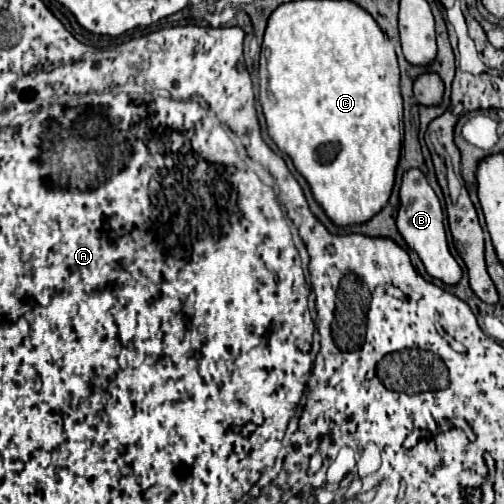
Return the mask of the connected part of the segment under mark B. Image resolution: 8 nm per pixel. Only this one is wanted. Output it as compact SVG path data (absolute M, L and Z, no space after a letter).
M418 168L408 170L402 176L402 186L400 186L400 210L398 210L398 218L396 218L398 232L406 240L408 248L414 250L420 256L428 276L432 276L436 280L442 280L444 284L456 286L460 282L460 278L462 278L462 268L460 268L460 264L454 260L454 256L448 250L448 242L446 242L446 232L444 232L444 222L442 220L444 220L444 216L442 216L440 200L434 194L432 186L428 184L426 176Z

